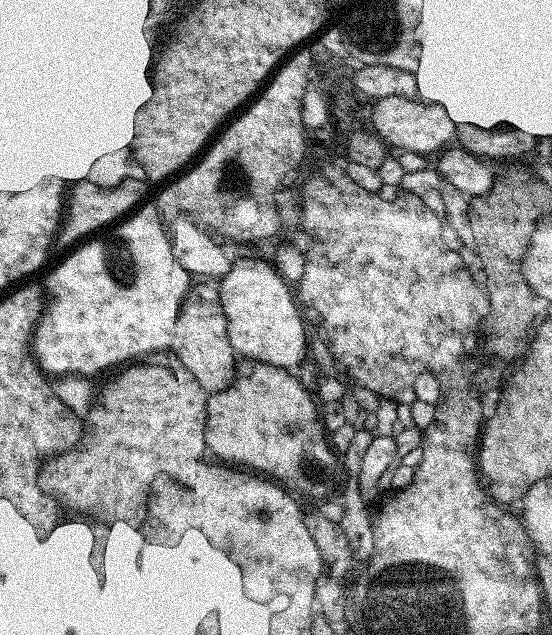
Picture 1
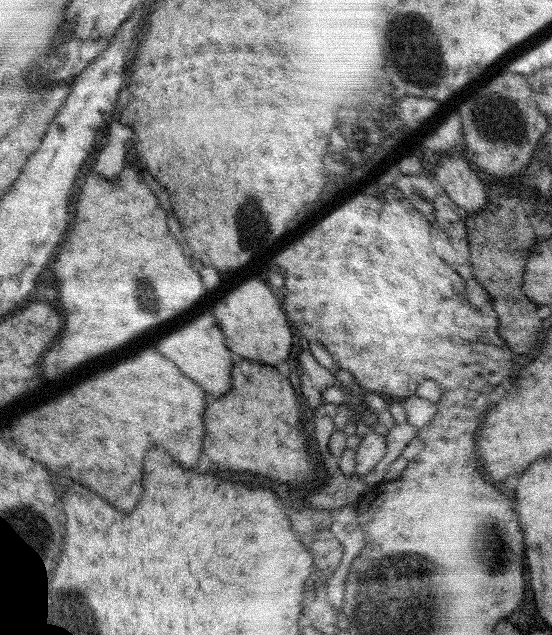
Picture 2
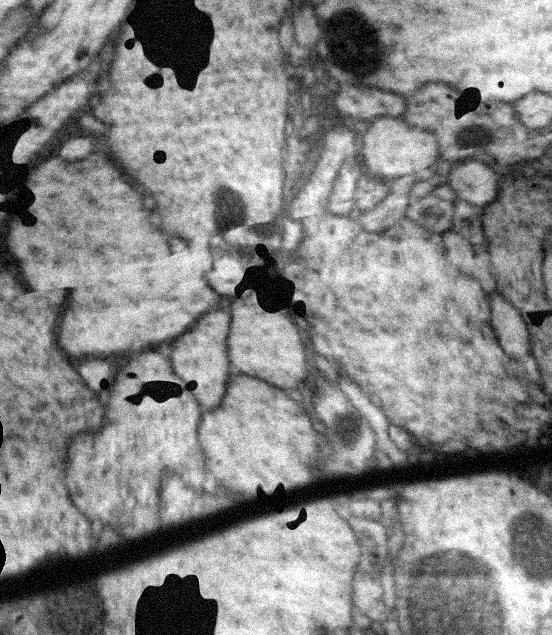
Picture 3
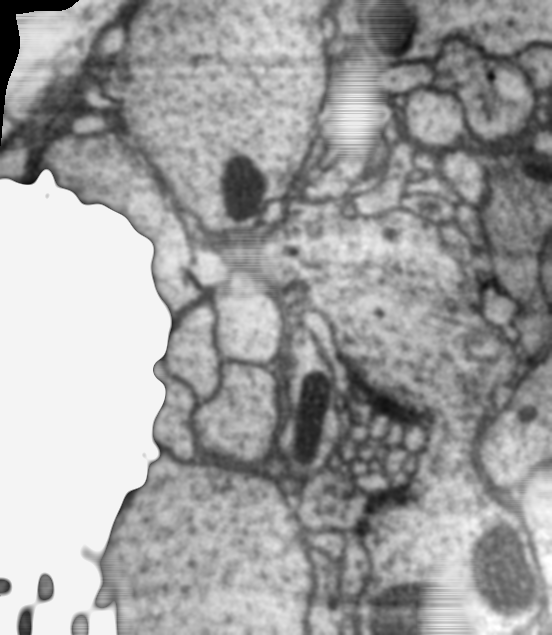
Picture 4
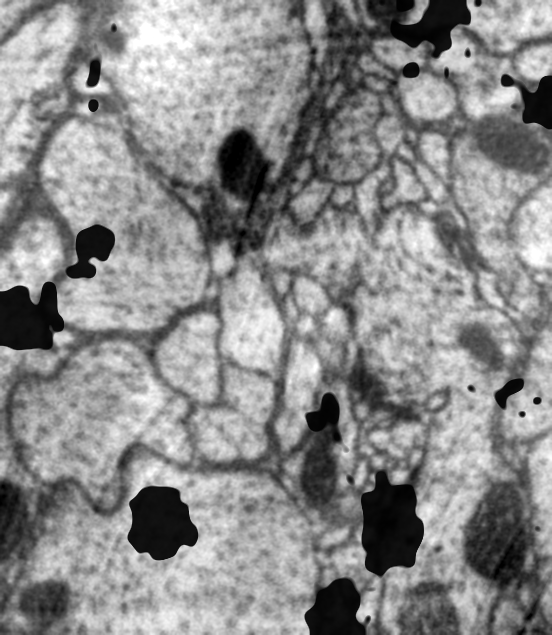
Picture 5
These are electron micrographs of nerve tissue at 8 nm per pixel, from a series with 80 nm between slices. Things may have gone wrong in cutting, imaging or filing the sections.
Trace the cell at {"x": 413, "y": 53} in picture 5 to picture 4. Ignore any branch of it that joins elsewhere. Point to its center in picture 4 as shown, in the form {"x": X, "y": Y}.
{"x": 396, "y": 79}

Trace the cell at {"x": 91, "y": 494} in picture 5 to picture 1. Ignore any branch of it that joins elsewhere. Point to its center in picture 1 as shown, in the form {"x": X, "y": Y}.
{"x": 141, "y": 426}

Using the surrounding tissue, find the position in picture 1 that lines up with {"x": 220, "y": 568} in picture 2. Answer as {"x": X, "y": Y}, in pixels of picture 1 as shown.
{"x": 237, "y": 544}

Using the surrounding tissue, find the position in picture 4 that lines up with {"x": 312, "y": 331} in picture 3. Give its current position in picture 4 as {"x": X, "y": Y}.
{"x": 293, "y": 303}

